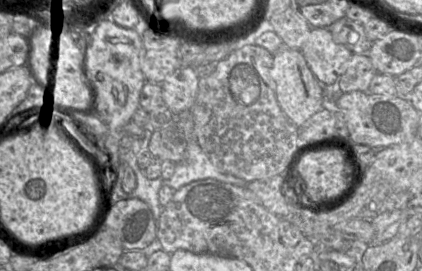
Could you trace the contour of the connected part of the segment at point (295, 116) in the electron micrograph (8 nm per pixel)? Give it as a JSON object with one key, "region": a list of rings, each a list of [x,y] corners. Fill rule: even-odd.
{"region":[[[283,45],[274,53],[272,78],[276,84],[276,97],[281,109],[298,128],[305,126],[327,104],[326,88],[315,78],[300,50]]]}

